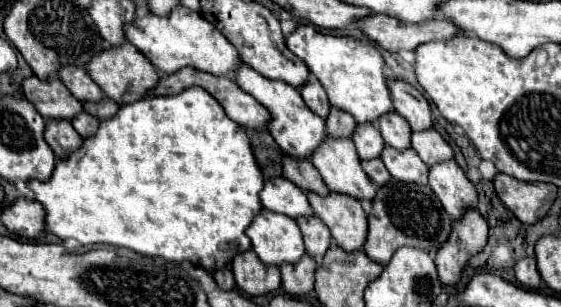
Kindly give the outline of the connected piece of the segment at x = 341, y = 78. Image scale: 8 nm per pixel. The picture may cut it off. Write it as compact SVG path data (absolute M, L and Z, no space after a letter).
M300 23L296 31L286 37L286 47L308 65L310 73L322 83L330 103L348 111L356 123L376 123L380 115L394 111L382 73L384 59L374 45L350 35L324 35L312 25Z

